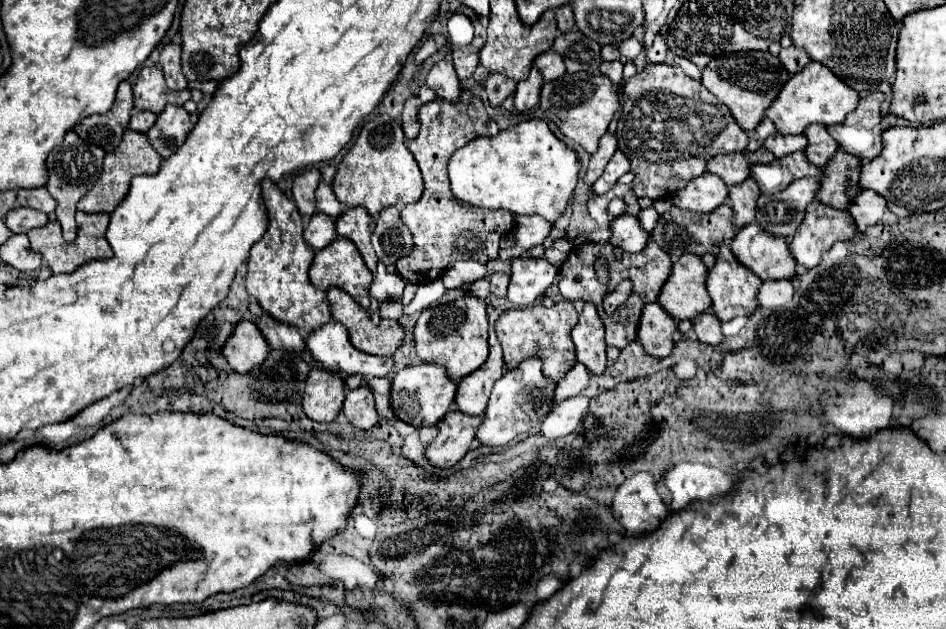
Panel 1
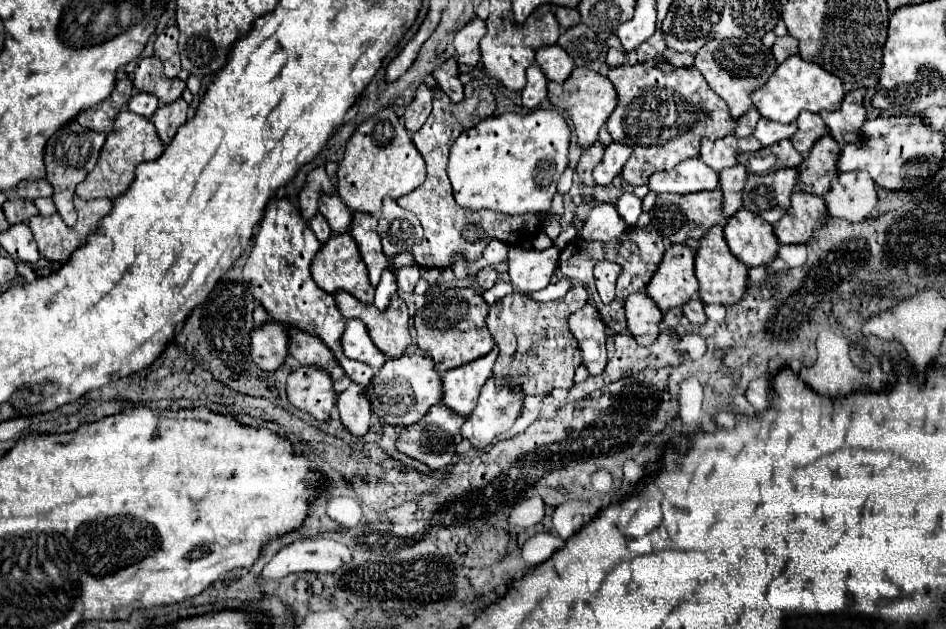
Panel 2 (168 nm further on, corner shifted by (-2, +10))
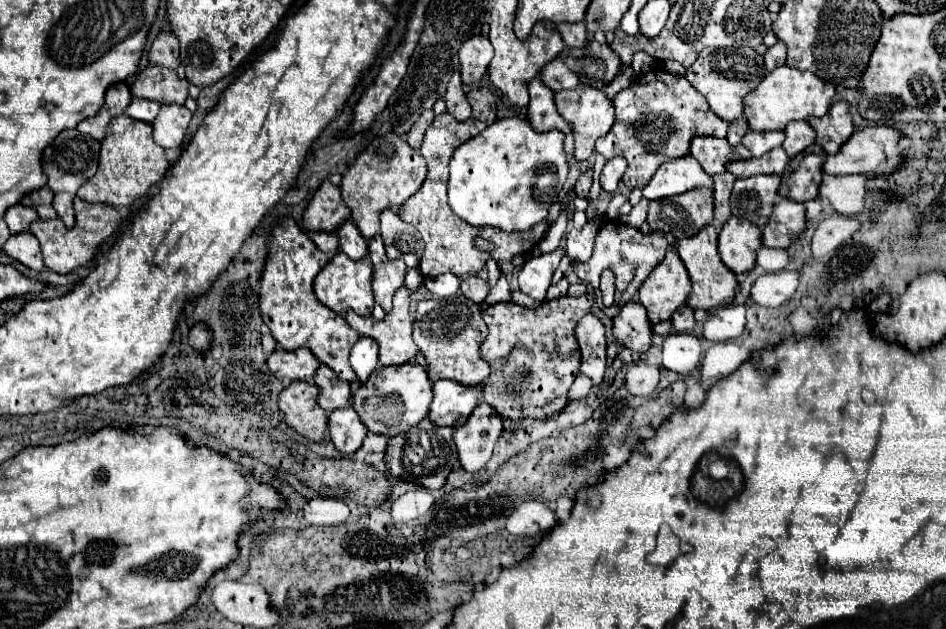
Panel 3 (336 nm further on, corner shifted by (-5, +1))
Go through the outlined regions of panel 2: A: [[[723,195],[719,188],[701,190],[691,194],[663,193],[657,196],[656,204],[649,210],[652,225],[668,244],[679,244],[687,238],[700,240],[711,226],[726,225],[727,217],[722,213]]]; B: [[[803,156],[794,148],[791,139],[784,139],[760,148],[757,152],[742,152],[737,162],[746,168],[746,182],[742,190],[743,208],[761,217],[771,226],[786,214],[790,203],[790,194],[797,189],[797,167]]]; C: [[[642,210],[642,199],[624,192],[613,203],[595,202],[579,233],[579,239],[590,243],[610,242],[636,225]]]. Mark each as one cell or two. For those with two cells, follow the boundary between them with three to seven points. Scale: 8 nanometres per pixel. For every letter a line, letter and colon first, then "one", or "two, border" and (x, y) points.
A: one
B: two, border (796, 169), (793, 167), (781, 167), (763, 174), (747, 173)
C: two, border (613, 203), (618, 215), (628, 227)

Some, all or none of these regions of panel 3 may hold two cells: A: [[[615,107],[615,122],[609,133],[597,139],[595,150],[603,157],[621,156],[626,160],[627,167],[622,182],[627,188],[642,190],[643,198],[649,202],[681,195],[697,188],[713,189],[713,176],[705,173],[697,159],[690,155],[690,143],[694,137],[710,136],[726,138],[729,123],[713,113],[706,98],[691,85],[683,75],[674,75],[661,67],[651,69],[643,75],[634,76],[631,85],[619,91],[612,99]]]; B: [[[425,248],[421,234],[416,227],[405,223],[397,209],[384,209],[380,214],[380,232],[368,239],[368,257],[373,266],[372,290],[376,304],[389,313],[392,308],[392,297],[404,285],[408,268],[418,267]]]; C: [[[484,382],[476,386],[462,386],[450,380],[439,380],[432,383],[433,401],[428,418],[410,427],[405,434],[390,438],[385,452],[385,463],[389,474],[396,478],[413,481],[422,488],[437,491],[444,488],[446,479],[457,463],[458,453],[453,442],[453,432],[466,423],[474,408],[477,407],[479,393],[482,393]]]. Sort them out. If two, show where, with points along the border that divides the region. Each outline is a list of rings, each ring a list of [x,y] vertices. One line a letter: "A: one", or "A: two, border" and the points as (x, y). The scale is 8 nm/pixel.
A: two, border (689, 155), (663, 162), (642, 189)
B: two, border (380, 233), (385, 254), (390, 259), (400, 259), (408, 267)
C: two, border (428, 418), (437, 425), (448, 425), (453, 430)

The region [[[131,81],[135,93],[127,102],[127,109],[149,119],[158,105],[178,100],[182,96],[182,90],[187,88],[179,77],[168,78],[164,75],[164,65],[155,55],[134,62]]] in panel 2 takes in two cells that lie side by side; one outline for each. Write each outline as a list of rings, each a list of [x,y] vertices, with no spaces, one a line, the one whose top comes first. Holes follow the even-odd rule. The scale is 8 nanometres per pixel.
[[[155,55],[134,62],[131,81],[135,91],[154,94],[162,104],[178,100],[182,96],[182,90],[187,88],[179,77],[168,78],[164,75],[164,65]]]
[[[135,91],[130,101],[127,102],[127,109],[134,112],[134,114],[151,119],[154,111],[160,104],[160,101],[154,97],[154,94]]]

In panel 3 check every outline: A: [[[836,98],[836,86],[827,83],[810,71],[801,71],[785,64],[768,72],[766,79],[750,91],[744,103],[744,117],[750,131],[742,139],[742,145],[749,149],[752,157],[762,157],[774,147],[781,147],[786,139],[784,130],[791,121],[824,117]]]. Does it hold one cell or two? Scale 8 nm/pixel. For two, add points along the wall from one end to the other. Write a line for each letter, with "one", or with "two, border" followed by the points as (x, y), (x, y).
A: two, border (750, 130), (767, 130), (783, 131)

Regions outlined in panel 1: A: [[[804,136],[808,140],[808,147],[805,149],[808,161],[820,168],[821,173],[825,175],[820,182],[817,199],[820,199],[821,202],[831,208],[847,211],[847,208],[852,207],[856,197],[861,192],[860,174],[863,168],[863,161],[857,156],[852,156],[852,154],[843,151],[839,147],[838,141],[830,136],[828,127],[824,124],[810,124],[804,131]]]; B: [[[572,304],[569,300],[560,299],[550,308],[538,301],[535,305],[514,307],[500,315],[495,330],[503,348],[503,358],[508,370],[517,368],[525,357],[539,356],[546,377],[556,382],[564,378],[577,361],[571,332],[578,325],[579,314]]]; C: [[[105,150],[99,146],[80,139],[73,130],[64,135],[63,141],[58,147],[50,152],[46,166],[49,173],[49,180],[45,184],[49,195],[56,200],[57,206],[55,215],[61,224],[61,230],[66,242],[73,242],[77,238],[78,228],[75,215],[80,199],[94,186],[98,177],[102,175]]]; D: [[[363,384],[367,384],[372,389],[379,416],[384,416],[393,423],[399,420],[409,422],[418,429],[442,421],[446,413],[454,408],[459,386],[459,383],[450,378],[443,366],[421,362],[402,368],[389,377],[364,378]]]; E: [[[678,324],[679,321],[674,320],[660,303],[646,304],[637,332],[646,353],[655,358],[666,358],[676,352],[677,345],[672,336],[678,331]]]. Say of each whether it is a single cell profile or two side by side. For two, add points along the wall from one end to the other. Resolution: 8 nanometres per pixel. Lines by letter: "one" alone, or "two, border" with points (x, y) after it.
A: two, border (840, 148), (832, 159), (821, 169)
B: one
C: one
D: two, border (392, 376), (390, 403), (391, 408), (399, 419)
E: one

